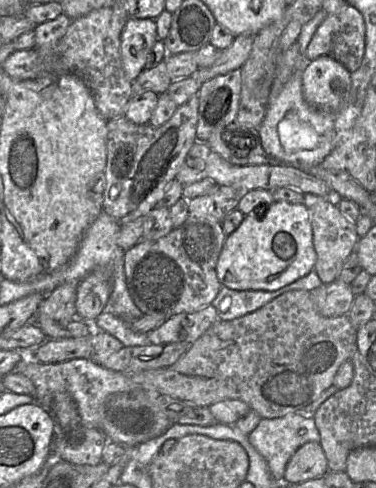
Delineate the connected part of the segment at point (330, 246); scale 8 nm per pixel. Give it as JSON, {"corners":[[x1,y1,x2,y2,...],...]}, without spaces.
{"corners":[[311,193,304,194,303,204,306,206,312,227,313,246,316,252,314,269,321,281,321,284,329,284,337,279,342,266,355,250,358,242,356,224,348,221,339,211,337,198,320,197]]}

